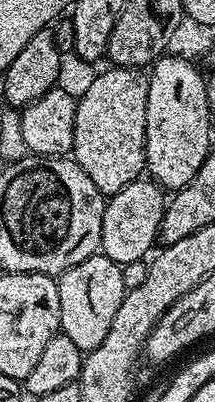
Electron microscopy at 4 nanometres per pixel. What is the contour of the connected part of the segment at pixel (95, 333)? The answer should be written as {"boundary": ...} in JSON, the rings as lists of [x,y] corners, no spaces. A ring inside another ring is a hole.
{"boundary":[[[99,252],[57,275],[56,281],[60,292],[61,333],[66,334],[68,340],[73,340],[76,348],[83,352],[100,348],[126,295],[122,267],[113,262],[107,254]]]}

